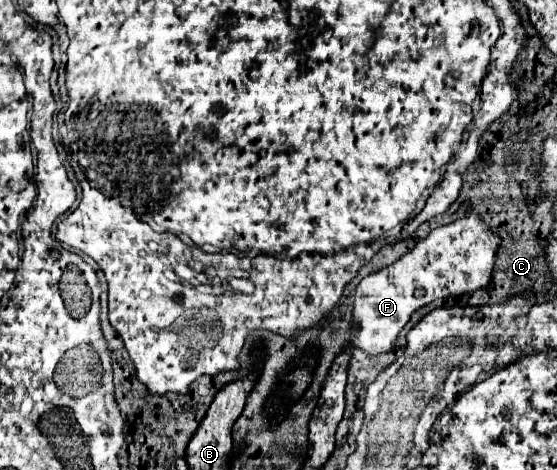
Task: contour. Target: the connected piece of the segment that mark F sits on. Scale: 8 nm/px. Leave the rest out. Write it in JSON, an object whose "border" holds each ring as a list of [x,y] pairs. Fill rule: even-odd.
{"border":[[[474,214],[464,220],[432,230],[398,262],[380,272],[368,274],[358,284],[354,300],[354,318],[350,328],[352,346],[374,356],[390,352],[400,330],[406,326],[408,318],[418,308],[434,300],[460,296],[464,292],[484,288],[490,282],[498,246],[500,238],[486,228],[480,216]],[[416,288],[424,288],[426,296],[414,298]]]}

